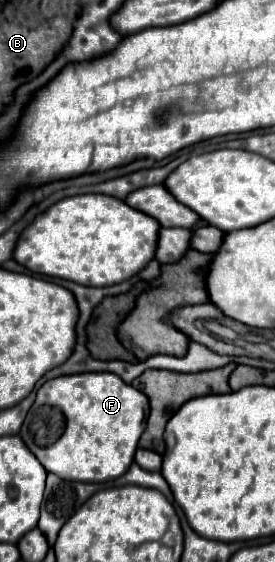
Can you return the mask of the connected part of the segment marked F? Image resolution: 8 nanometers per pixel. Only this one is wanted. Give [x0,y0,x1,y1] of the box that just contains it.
[19,372,147,482]

